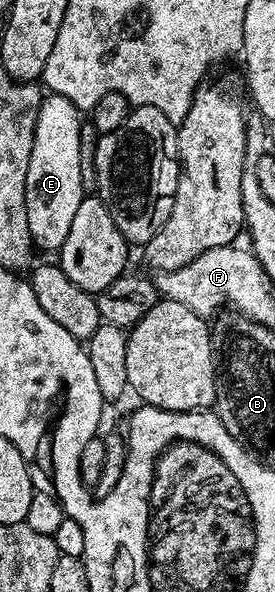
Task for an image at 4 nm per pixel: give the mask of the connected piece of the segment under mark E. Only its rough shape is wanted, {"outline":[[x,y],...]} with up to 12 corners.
{"outline":[[40,101],[26,169],[32,242],[59,252],[86,198],[81,108]]}

